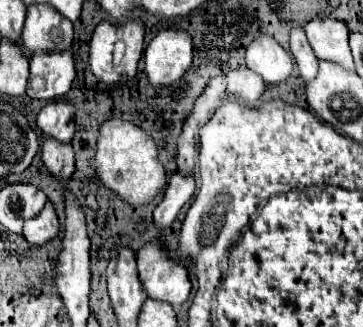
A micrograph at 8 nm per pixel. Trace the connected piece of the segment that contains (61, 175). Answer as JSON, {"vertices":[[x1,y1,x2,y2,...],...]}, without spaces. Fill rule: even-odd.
{"vertices":[[44,137,42,161,62,183,68,181,74,173,74,151,70,143,60,143,54,137]]}

